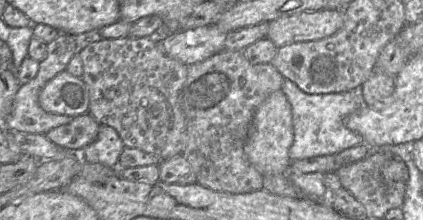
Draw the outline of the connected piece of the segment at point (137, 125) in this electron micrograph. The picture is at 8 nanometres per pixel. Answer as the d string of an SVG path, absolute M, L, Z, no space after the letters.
M122 37L90 42L78 54L83 62L82 80L88 97L88 113L99 123L113 127L125 147L157 156L161 161L181 155L185 147L185 117L178 96L188 66L168 57L158 45L158 37Z

